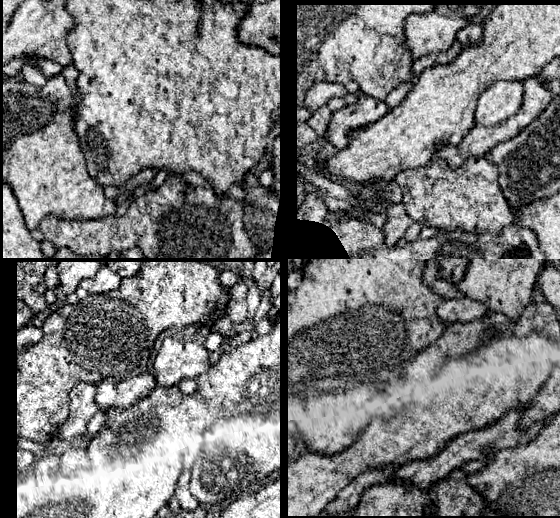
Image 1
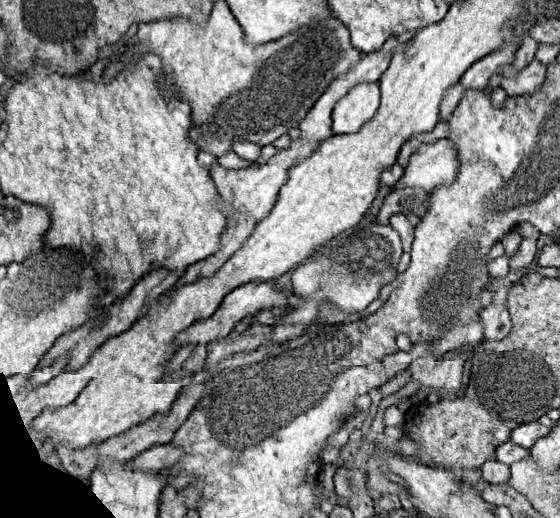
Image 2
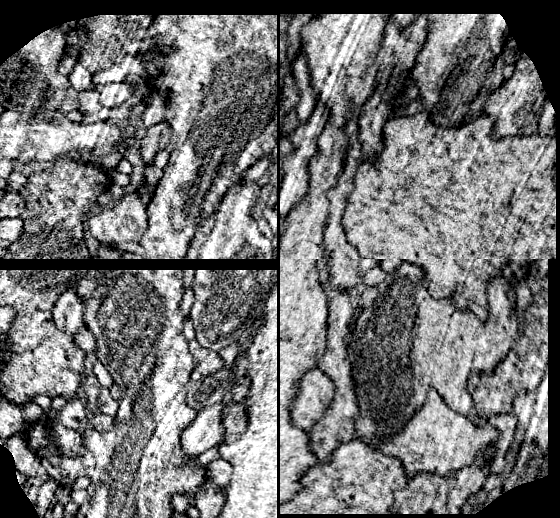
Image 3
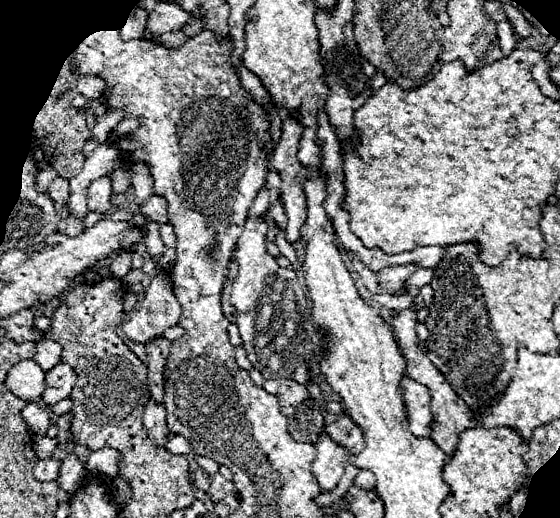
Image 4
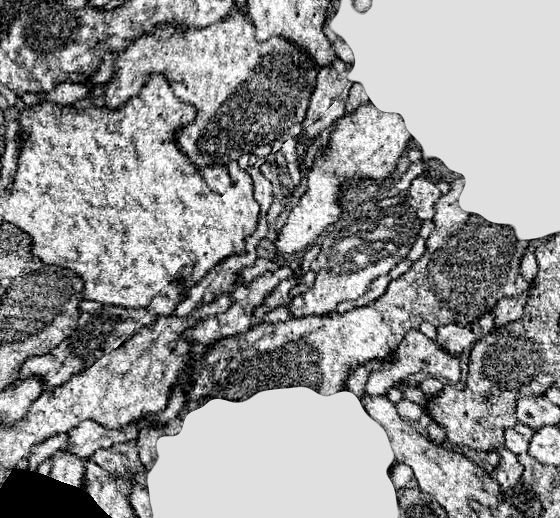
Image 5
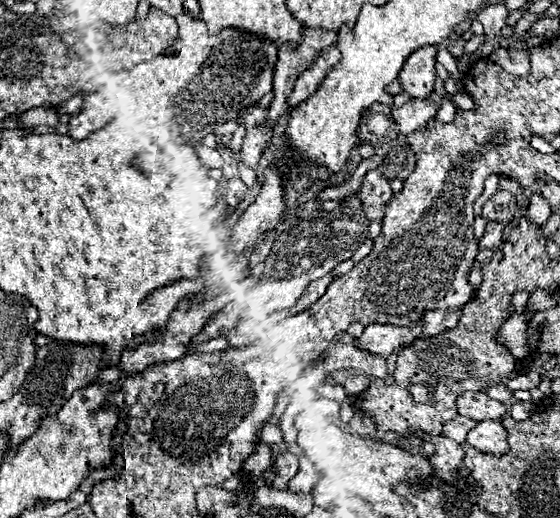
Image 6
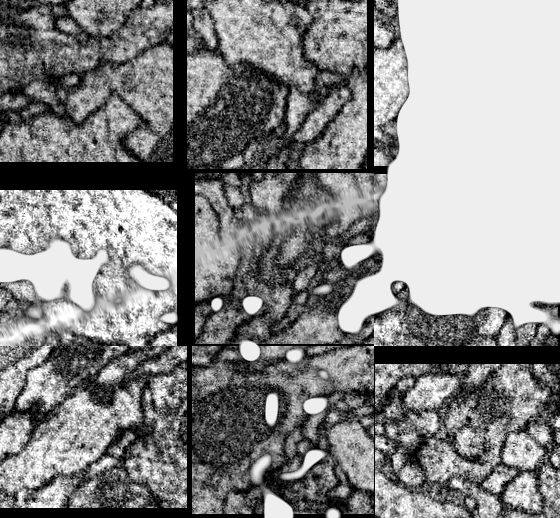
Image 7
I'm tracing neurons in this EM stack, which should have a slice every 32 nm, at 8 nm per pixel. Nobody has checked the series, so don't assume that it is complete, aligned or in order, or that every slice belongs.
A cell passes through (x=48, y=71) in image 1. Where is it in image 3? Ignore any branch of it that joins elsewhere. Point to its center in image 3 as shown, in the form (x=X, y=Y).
(x=373, y=276)

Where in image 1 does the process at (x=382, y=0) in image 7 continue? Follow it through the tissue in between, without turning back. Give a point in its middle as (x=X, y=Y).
(x=394, y=228)

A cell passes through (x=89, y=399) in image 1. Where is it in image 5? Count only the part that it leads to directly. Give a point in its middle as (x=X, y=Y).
(x=507, y=311)

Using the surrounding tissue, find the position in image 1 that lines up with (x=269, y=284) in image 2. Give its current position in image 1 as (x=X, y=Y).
(x=316, y=447)

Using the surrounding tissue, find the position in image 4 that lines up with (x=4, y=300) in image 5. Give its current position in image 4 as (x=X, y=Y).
(x=425, y=9)

